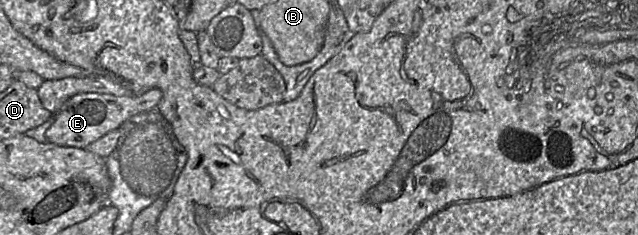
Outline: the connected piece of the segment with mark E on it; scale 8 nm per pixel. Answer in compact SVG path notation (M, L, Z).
M147 89L129 96L94 92L76 94L54 116L54 122L46 131L46 138L60 146L86 148L108 132L120 128L132 116L155 109L162 96L160 89Z

